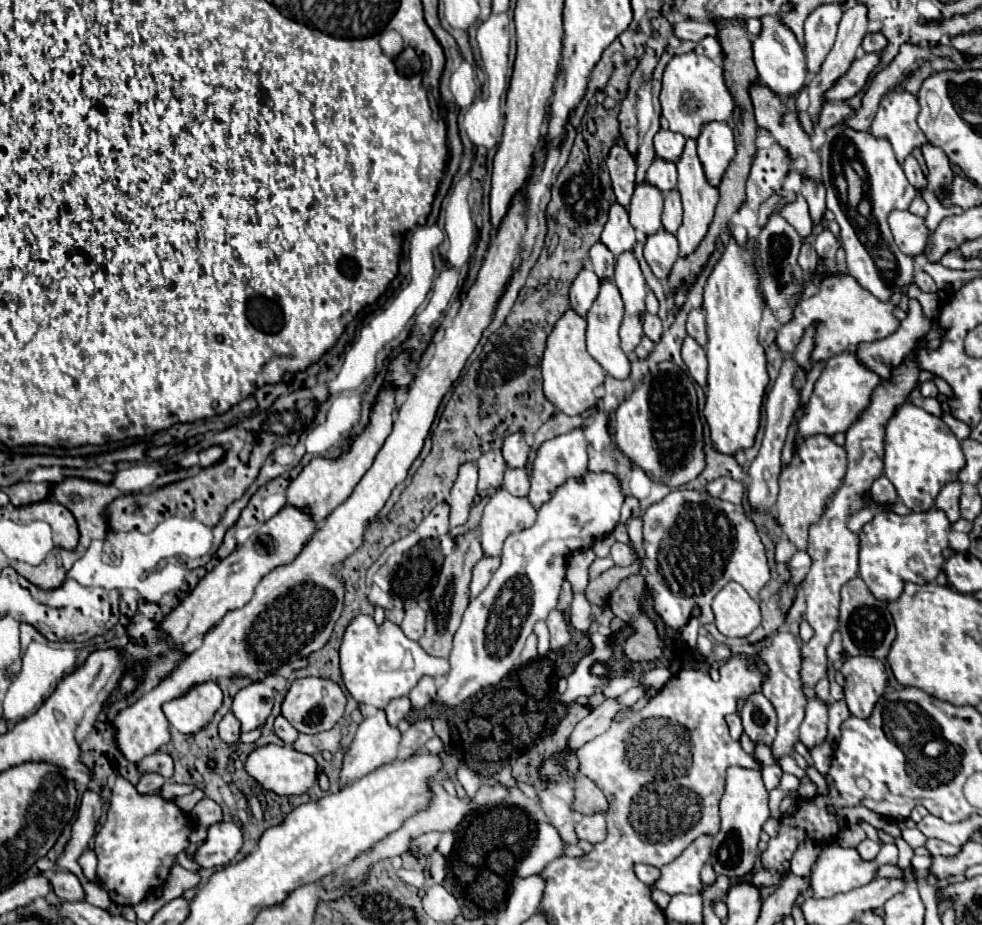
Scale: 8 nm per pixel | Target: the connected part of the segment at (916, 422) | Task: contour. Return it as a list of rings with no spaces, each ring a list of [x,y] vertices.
[[[903,403],[885,425],[885,475],[893,483],[899,499],[911,511],[929,509],[941,487],[957,479],[959,469],[965,465],[961,443],[941,417],[927,413],[915,403]]]

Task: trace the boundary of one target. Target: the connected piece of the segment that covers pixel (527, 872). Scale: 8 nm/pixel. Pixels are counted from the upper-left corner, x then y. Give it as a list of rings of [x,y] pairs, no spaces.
[[[537,821],[537,847],[517,865],[515,879],[525,879],[537,875],[549,861],[563,853],[563,841],[557,829],[547,821]]]

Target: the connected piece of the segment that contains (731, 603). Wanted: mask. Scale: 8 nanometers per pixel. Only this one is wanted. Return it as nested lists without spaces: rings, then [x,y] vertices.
[[[729,581],[713,597],[717,629],[727,637],[745,637],[761,623],[759,603],[735,581]]]

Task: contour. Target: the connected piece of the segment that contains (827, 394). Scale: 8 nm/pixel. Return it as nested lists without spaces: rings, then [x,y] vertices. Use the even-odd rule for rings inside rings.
[[[843,351],[835,357],[831,357],[825,363],[821,377],[815,383],[815,391],[809,401],[807,413],[799,419],[797,441],[805,439],[809,435],[819,435],[819,433],[835,435],[835,433],[847,431],[849,425],[861,415],[861,411],[865,411],[869,407],[871,395],[881,385],[881,381],[883,379],[875,371],[871,371],[865,363],[861,363],[857,359],[855,351]]]

